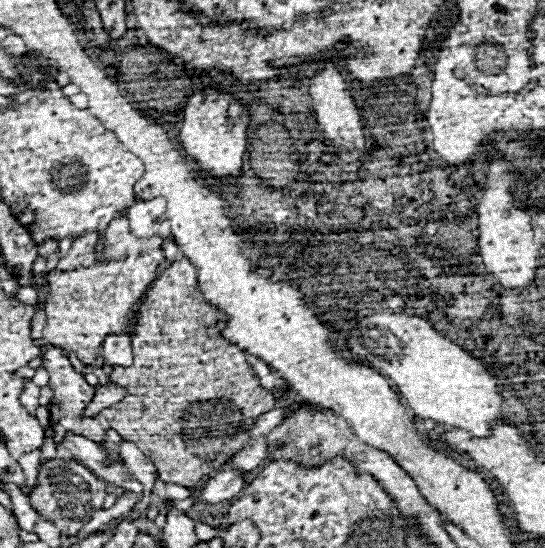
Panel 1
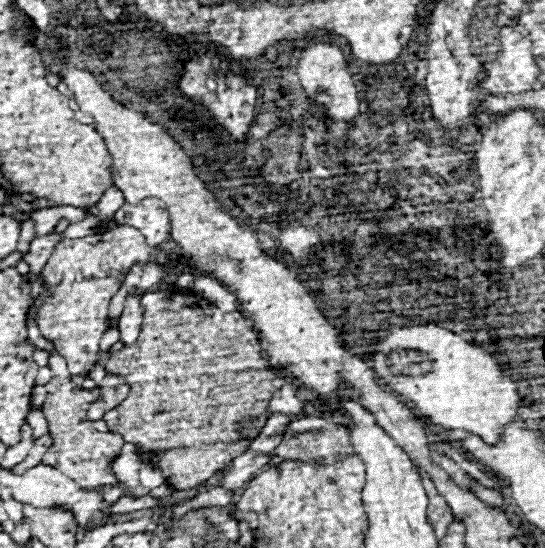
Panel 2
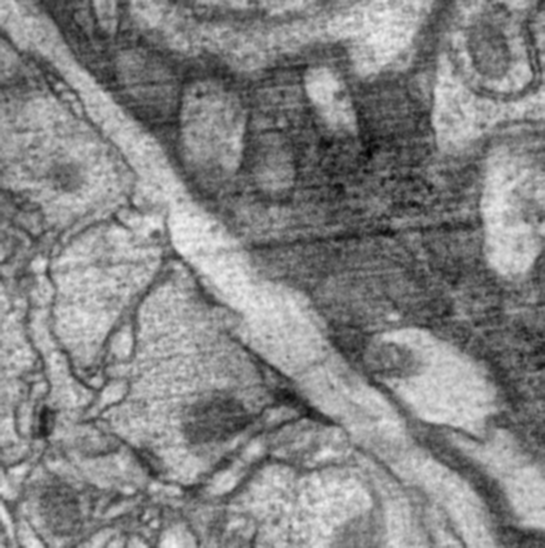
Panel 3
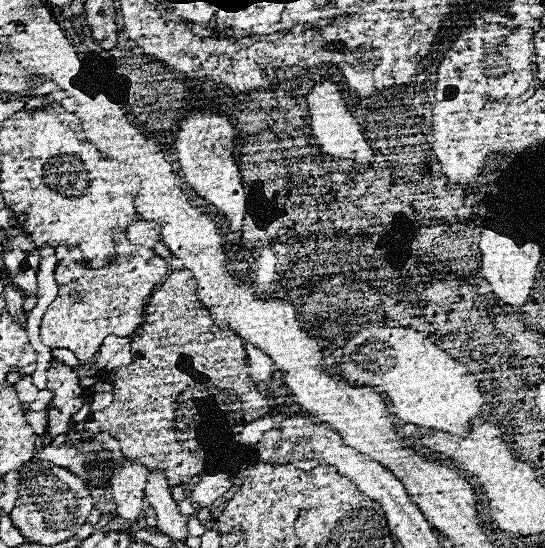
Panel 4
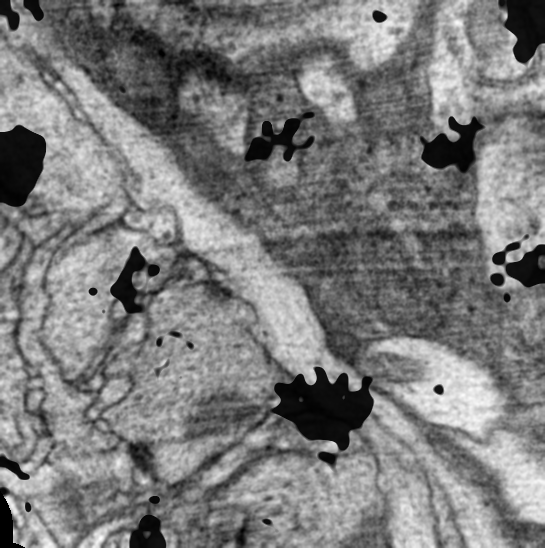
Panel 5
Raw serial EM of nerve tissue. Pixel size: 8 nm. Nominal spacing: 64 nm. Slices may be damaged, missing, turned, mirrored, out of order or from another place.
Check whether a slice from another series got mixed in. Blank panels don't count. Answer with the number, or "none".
none

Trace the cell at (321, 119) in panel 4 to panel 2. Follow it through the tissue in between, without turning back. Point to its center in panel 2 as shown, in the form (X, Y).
(325, 76)

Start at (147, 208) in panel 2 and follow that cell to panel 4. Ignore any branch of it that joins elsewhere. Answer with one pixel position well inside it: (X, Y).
(143, 232)

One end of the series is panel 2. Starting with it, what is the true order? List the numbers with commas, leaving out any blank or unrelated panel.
2, 5, 3, 1, 4

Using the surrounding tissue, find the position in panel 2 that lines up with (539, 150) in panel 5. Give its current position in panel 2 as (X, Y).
(543, 151)

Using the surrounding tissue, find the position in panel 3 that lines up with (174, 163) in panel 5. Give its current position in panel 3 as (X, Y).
(172, 158)

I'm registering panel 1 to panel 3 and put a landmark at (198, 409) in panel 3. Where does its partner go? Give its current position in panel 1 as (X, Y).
(198, 416)

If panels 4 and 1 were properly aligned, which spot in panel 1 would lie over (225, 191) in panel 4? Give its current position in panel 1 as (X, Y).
(228, 172)

